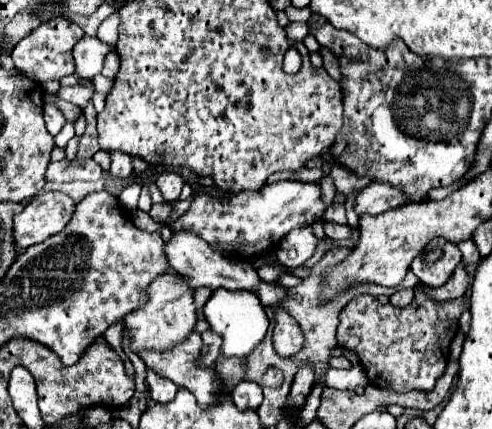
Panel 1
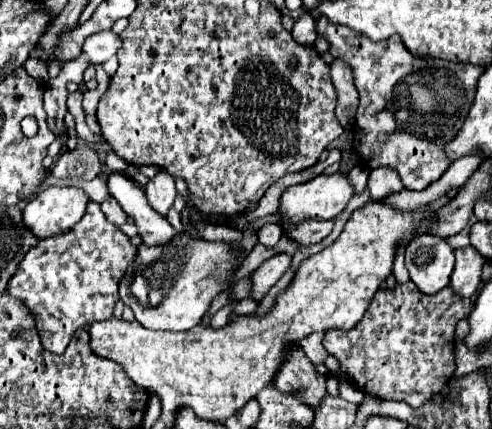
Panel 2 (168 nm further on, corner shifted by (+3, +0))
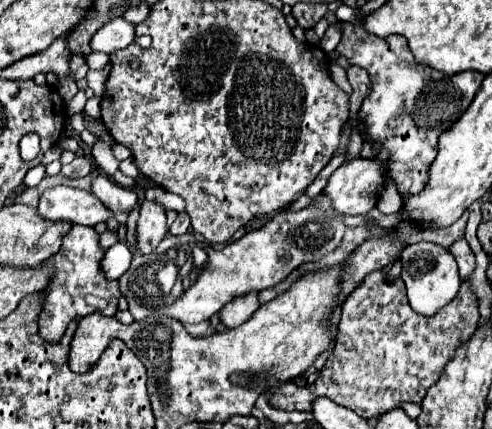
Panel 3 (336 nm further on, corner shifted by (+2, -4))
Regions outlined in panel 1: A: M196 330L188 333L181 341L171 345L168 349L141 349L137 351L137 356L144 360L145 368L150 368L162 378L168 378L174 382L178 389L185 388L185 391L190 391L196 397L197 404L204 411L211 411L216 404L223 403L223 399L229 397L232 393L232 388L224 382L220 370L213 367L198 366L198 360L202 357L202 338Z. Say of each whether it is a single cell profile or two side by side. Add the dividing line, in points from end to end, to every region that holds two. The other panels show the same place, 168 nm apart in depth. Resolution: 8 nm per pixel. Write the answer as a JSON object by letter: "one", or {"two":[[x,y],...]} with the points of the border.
{"A":"one"}

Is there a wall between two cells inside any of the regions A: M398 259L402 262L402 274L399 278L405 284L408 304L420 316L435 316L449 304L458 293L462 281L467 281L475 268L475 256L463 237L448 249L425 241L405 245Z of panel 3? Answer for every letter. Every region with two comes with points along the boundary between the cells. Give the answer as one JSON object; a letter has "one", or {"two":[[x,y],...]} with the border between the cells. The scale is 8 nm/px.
{"A":{"two":[[447,249],[456,263],[458,275],[463,280]]}}

